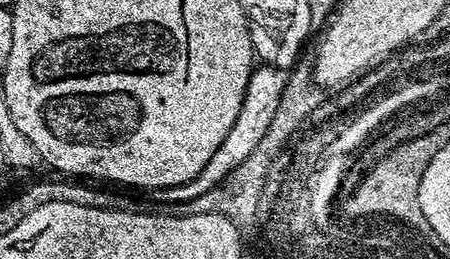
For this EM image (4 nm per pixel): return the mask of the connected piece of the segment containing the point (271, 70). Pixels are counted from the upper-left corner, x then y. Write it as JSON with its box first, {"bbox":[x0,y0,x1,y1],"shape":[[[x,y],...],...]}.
{"bbox":[158,65,288,204],"shape":[[[271,65],[257,66],[246,85],[242,109],[238,109],[238,117],[234,117],[234,125],[230,125],[230,133],[226,133],[226,141],[222,141],[218,149],[214,149],[214,157],[206,161],[202,173],[198,173],[198,177],[191,179],[189,183],[159,188],[158,195],[168,203],[195,204],[202,197],[202,193],[214,189],[214,185],[218,185],[226,176],[234,173],[234,169],[238,169],[238,165],[242,165],[242,161],[246,161],[246,157],[250,157],[250,152],[262,142],[266,129],[270,129],[270,121],[282,101],[282,89],[286,89],[287,80],[288,71],[285,68]]]}

